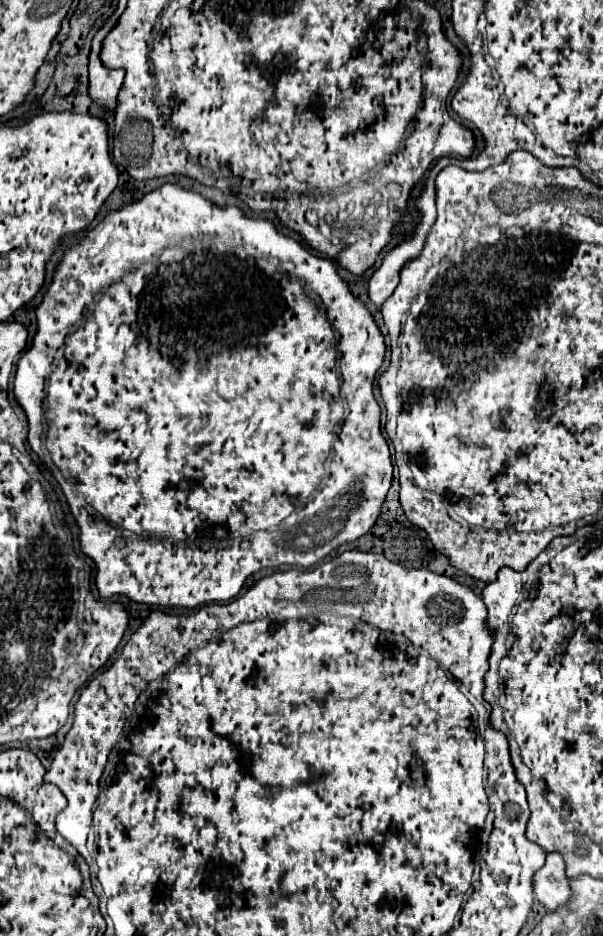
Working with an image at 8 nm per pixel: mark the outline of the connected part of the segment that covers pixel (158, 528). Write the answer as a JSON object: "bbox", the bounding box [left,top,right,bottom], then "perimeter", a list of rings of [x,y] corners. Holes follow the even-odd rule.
{"bbox":[13,183,393,609],"perimeter":[[[167,183],[167,185],[163,185],[163,187],[159,187],[159,189],[151,191],[151,193],[147,193],[141,201],[131,203],[131,205],[119,209],[119,211],[109,213],[95,229],[87,231],[87,233],[79,239],[77,245],[73,245],[73,247],[69,247],[69,249],[65,251],[65,255],[63,255],[63,259],[61,259],[61,263],[59,263],[59,267],[57,267],[57,271],[55,271],[53,283],[49,285],[49,289],[47,289],[47,293],[45,293],[41,305],[37,307],[37,335],[35,335],[31,347],[23,353],[23,357],[21,357],[19,363],[17,363],[13,393],[15,393],[17,403],[19,403],[19,405],[25,409],[25,413],[27,413],[29,445],[31,445],[32,450],[36,454],[39,454],[41,461],[45,461],[45,463],[49,463],[49,453],[51,453],[55,465],[57,465],[63,473],[69,473],[69,475],[73,475],[73,477],[77,479],[79,495],[83,495],[83,497],[87,499],[87,503],[85,503],[85,499],[79,497],[77,491],[71,489],[71,481],[59,481],[61,487],[63,487],[63,493],[65,493],[65,497],[67,497],[67,503],[69,503],[69,507],[71,507],[71,513],[73,513],[73,517],[75,517],[75,521],[77,521],[77,525],[79,525],[79,529],[81,529],[81,533],[79,533],[81,549],[83,549],[83,553],[87,553],[87,555],[97,563],[97,577],[95,577],[95,579],[97,579],[99,595],[101,595],[103,599],[107,599],[107,597],[111,597],[111,595],[129,595],[129,599],[133,599],[133,601],[137,601],[137,603],[161,605],[161,607],[187,607],[187,609],[193,609],[193,607],[199,607],[199,605],[205,605],[205,603],[211,603],[211,601],[229,601],[229,599],[233,599],[233,597],[241,591],[245,579],[247,579],[249,575],[257,573],[259,569],[277,567],[277,565],[297,565],[297,567],[305,567],[305,569],[307,569],[307,567],[315,565],[317,561],[321,561],[323,557],[327,557],[331,551],[335,551],[341,543],[359,539],[361,535],[365,535],[365,533],[373,527],[373,523],[375,523],[377,517],[379,517],[381,505],[383,505],[383,501],[385,501],[385,495],[387,495],[387,491],[389,491],[393,480],[391,451],[389,451],[389,445],[387,445],[383,433],[381,433],[381,423],[379,423],[379,419],[381,419],[381,407],[379,407],[379,403],[377,403],[377,399],[375,399],[375,395],[373,395],[373,381],[375,381],[375,375],[377,375],[377,371],[381,369],[383,361],[385,361],[385,341],[383,341],[381,331],[377,329],[377,325],[375,325],[371,313],[367,311],[367,307],[365,307],[361,301],[357,301],[357,299],[353,297],[353,293],[349,291],[349,285],[337,275],[337,269],[335,269],[335,265],[333,265],[331,259],[321,257],[321,255],[315,255],[315,253],[311,253],[311,251],[305,251],[299,241],[281,235],[281,233],[273,227],[273,223],[269,223],[269,221],[263,219],[263,217],[251,217],[251,215],[247,215],[247,213],[245,213],[243,209],[239,209],[239,207],[217,207],[217,205],[213,205],[211,201],[203,199],[203,197],[201,197],[199,193],[195,193],[195,191],[187,191],[187,189],[179,187],[179,185]],[[291,271],[307,271],[309,277],[307,277],[307,279],[301,279],[301,281],[303,281],[303,285],[301,285],[299,279],[295,279],[293,275],[289,275]],[[307,291],[311,291],[311,293],[319,299],[319,303],[315,303],[315,301],[309,297]],[[50,372],[51,379],[49,379],[47,391],[51,391],[51,399],[47,399],[47,417],[49,417],[49,419],[47,419],[47,417],[45,417],[45,407],[43,407],[47,391],[45,391],[43,383],[47,382],[47,377],[49,377]],[[43,431],[45,431],[45,443],[47,443],[49,453],[47,453],[45,443],[43,443]],[[89,503],[91,503],[93,509],[95,509],[103,519],[107,519],[109,523],[103,521],[99,515],[95,515],[95,511],[89,509]],[[125,529],[129,529],[131,533],[137,533],[137,535],[147,533],[147,537],[155,537],[155,539],[131,537],[131,533],[125,531]]]}

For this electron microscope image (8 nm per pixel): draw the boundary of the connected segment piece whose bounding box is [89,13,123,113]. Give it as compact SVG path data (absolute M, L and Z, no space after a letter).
M113 13L107 23L103 23L103 27L97 31L97 35L93 37L91 43L91 55L89 55L89 97L93 99L93 103L101 105L103 109L109 109L111 113L117 107L117 95L123 83L123 71L109 71L101 65L99 61L99 51L101 51L101 43L103 37L109 31L109 25L113 25L113 21L119 19L119 13Z

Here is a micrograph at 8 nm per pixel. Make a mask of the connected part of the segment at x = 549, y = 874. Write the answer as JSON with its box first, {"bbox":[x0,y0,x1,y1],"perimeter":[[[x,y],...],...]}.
{"bbox":[535,853,573,911],"perimeter":[[[549,853],[545,865],[535,873],[535,897],[547,907],[547,911],[557,911],[573,899],[573,889],[569,877],[565,875],[565,861],[559,853]]]}

